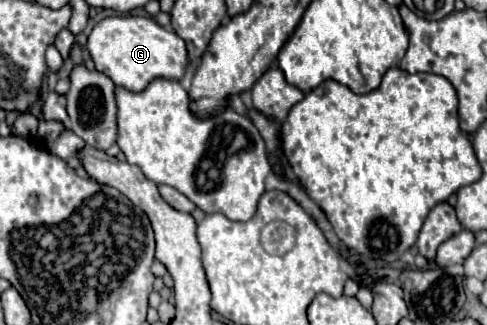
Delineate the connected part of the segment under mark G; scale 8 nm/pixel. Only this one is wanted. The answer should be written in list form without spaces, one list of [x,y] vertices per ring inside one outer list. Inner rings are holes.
[[[110,16],[100,20],[88,36],[86,50],[98,72],[132,92],[142,92],[154,78],[182,80],[188,68],[184,40],[146,16]]]

